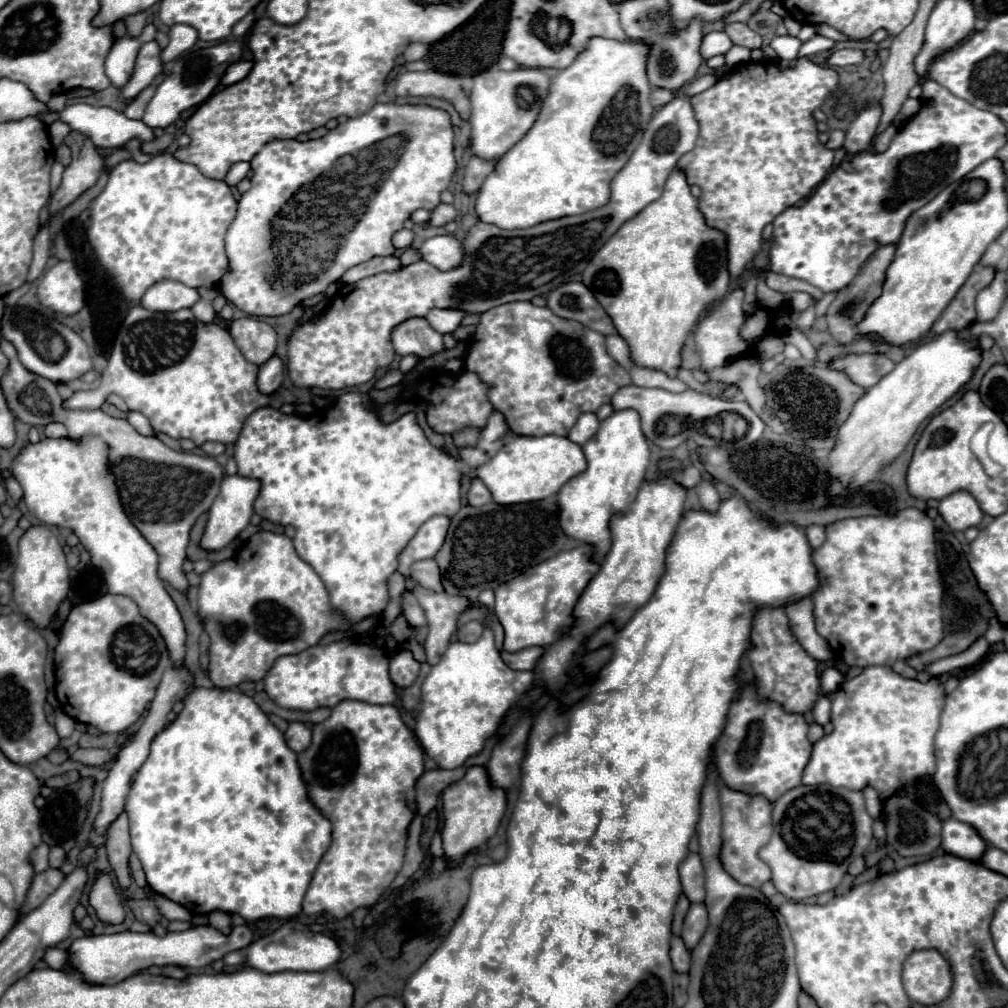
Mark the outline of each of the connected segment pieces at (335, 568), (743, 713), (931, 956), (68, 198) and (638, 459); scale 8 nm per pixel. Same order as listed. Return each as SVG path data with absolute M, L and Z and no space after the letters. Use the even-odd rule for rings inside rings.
M347 392L347 394L341 395L334 404L325 410L325 412L317 412L313 416L303 418L303 416L297 416L297 414L283 414L271 406L267 408L259 408L257 412L253 412L245 424L243 424L243 430L235 442L235 462L237 462L237 468L239 468L239 476L245 476L245 478L255 478L261 482L261 490L259 490L259 496L253 504L255 512L263 518L263 520L269 520L273 524L279 524L279 526L293 526L295 528L295 550L299 554L299 558L303 562L307 562L317 574L319 578L323 580L325 588L329 590L329 596L331 596L331 604L333 608L339 612L339 614L345 614L349 620L361 620L365 616L371 616L371 614L381 614L387 606L387 578L397 570L397 554L401 552L401 548L405 548L405 544L413 538L413 534L417 532L417 528L429 520L431 516L455 516L461 508L461 498L459 498L459 478L463 472L471 472L473 468L489 462L499 450L501 446L505 444L505 434L507 434L507 424L505 424L505 418L499 414L499 412L493 412L487 426L481 430L479 434L479 446L477 448L463 448L459 454L463 458L463 462L443 454L441 450L437 450L435 446L429 444L429 440L425 438L423 430L417 426L415 422L415 416L413 414L405 414L403 418L399 418L397 422L391 422L391 424L381 424L379 418L367 410L369 406L369 398L365 394L357 394L357 392Z
M757 684L743 688L739 698L731 702L727 724L715 744L715 764L723 784L749 796L761 794L769 802L797 788L811 756L807 728L803 714L789 714L779 702L761 698Z
M937 950L913 952L903 966L903 988L913 1002L937 1004L951 990L951 970Z
M71 130L65 138L65 146L71 150L71 164L65 168L63 180L51 200L51 214L63 210L85 190L95 186L105 166L105 156L97 150L89 136Z
M613 412L607 420L601 422L597 436L585 444L583 454L587 458L587 470L571 478L555 496L559 506L559 526L569 538L591 544L593 562L601 562L611 544L611 516L625 508L633 496L637 496L649 468L649 446L641 432L637 412Z

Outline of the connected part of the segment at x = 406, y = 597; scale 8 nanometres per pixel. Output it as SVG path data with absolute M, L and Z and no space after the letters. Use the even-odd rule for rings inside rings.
M403 592L403 616L405 616L407 622L409 622L411 626L415 626L415 628L427 624L425 612L423 612L423 608L419 606L417 598L415 598L411 592Z

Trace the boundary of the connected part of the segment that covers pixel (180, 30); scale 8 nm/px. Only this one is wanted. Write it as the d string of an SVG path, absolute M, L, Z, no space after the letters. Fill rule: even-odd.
M177 24L177 26L171 28L169 38L171 38L169 46L161 52L161 60L163 62L175 60L179 54L189 50L197 42L197 30L191 28L191 26L185 26L185 24Z

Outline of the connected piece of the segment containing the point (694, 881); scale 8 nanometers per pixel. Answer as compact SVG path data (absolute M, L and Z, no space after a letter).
M689 854L679 866L683 894L693 904L701 904L705 898L705 870L699 854Z

